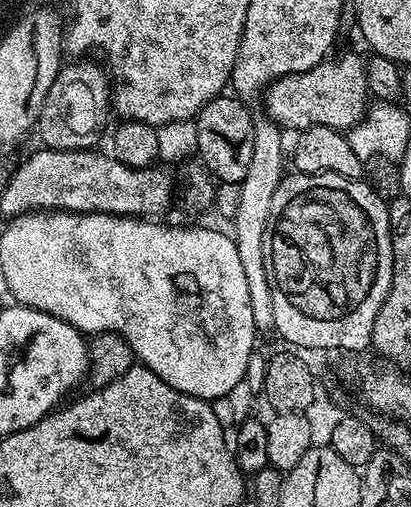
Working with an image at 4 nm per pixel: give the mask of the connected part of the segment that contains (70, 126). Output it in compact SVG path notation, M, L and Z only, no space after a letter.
M80 57L76 63L65 62L60 72L54 77L54 85L50 85L50 93L46 93L46 101L42 101L40 116L36 118L34 135L41 139L43 146L50 151L87 151L97 146L100 130L108 123L108 115L112 111L112 85L110 76L99 62L91 63L88 57Z

